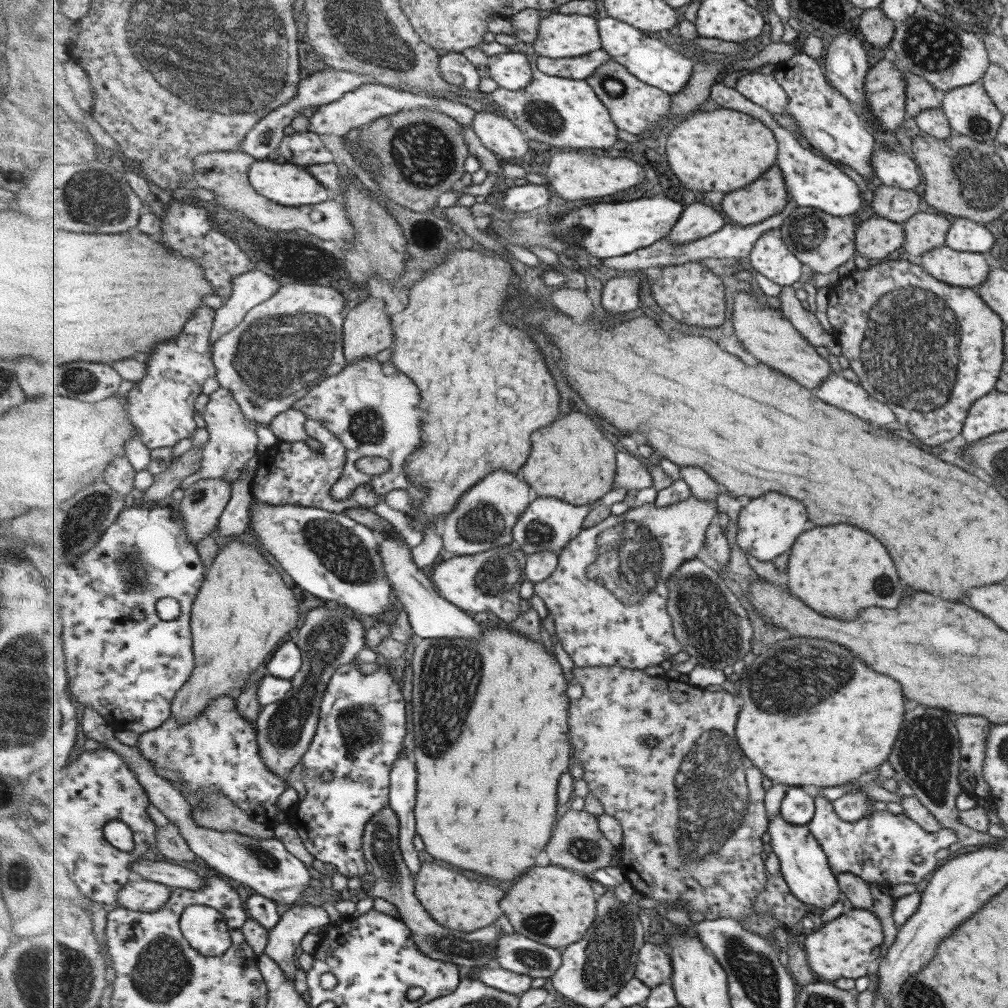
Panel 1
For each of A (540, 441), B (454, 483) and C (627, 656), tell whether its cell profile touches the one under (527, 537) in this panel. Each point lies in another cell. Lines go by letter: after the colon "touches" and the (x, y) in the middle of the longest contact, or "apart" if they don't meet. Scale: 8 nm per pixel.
A: touches (572, 502)
B: apart
C: touches (573, 538)

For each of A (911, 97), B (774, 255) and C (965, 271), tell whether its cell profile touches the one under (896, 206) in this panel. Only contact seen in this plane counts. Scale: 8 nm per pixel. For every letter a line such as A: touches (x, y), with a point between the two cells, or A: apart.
A: apart
B: apart
C: apart

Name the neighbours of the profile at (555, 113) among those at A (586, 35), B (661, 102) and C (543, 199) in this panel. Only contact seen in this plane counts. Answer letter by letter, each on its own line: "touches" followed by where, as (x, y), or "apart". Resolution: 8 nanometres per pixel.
A: touches (533, 51)
B: touches (603, 102)
C: apart

